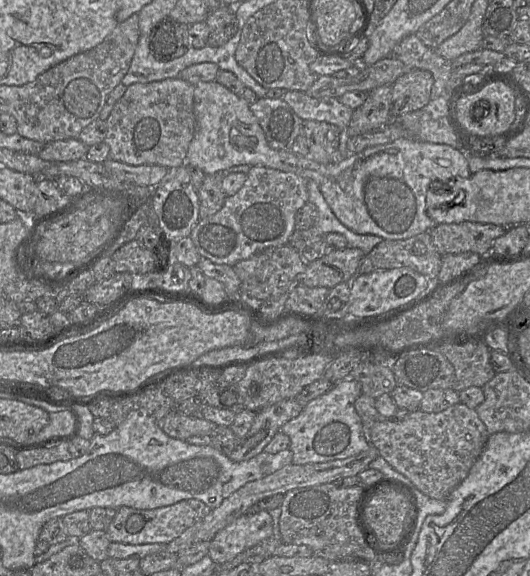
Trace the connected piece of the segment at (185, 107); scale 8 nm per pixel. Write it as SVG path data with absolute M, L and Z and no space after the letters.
M178 77L128 86L106 120L107 134L104 142L110 147L110 159L129 165L152 164L167 168L185 165L189 144L195 132L194 91L194 85Z

